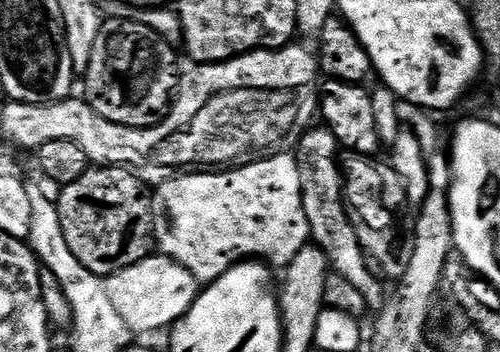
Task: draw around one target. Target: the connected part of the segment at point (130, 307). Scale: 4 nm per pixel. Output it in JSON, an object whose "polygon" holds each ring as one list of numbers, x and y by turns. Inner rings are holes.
{"polygon":[[153,254,142,262,138,262,134,266,126,266,115,272,113,276,107,277,104,280,104,290,110,298,114,310,122,316,122,322,126,322,126,326,133,334,140,334,140,332,156,332,159,328,171,329,176,321,181,320,196,300,198,281,191,270,184,267,179,259,171,260,168,256]]}

